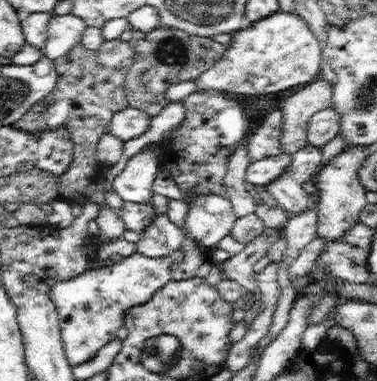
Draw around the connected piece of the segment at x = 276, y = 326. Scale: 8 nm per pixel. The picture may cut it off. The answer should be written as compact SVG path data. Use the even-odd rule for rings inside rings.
M277 263L275 281L277 281L277 285L279 285L279 289L281 289L281 295L279 295L279 299L277 299L275 313L273 313L273 317L271 317L269 331L265 333L265 337L267 337L269 341L273 341L273 339L285 329L285 325L287 325L287 321L289 321L291 305L293 305L293 301L295 301L295 297L297 297L297 291L293 289L293 285L291 285L291 281L289 281L289 277L287 277L287 267L285 267L283 263Z

